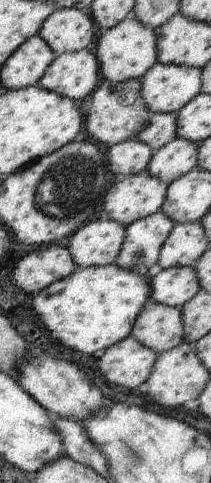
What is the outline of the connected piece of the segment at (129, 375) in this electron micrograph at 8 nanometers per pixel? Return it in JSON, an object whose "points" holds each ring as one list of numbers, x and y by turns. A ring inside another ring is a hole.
{"points":[[130,336,112,345,98,361,100,371,108,383,136,389,152,375,158,357,156,351,144,347,138,339]]}

